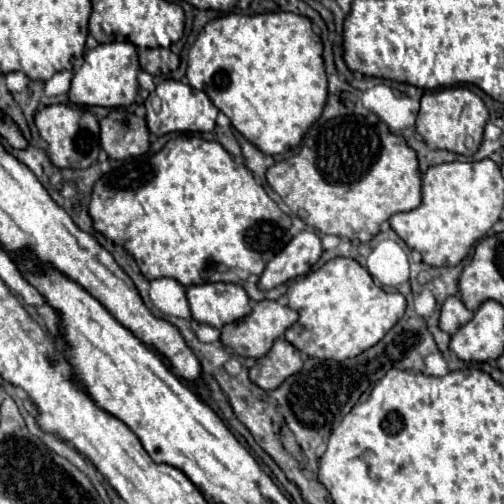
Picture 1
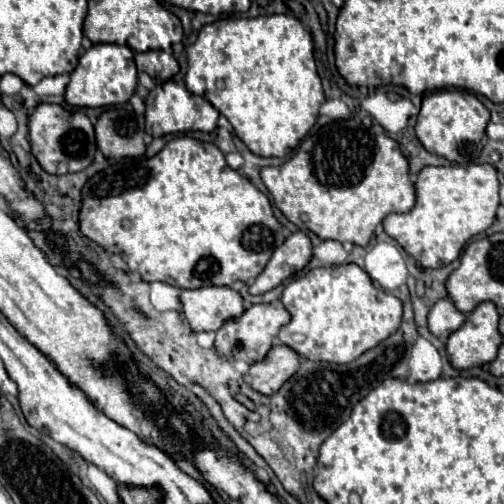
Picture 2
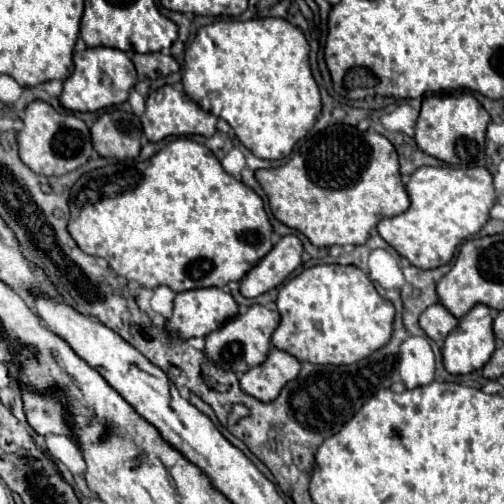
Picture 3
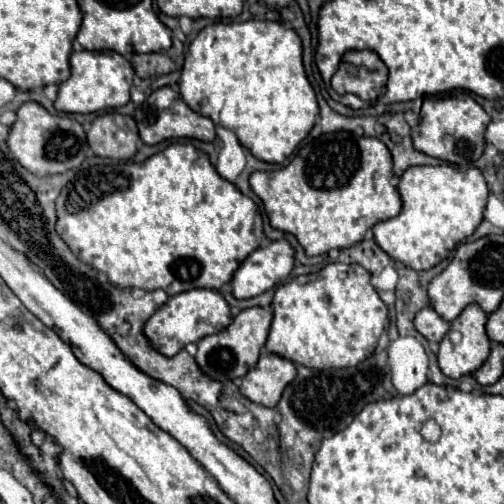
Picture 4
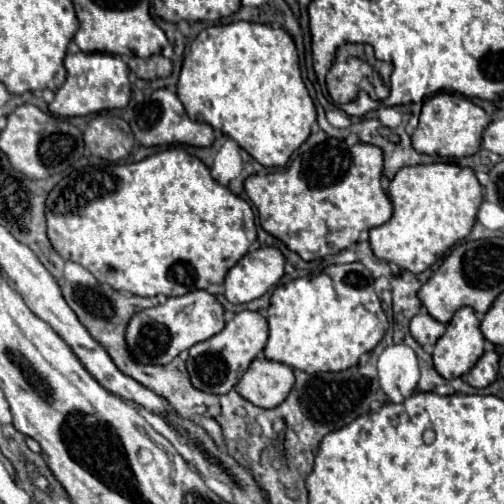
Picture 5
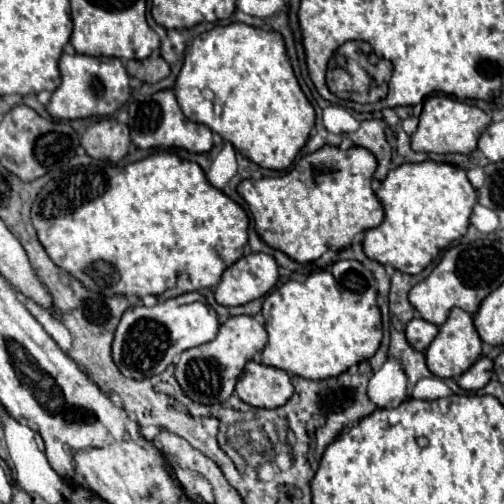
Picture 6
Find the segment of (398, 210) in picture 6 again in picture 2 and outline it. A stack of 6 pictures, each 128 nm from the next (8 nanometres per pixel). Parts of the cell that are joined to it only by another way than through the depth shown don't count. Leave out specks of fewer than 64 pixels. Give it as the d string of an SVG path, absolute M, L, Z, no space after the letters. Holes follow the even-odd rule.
M453 163L450 166L422 168L416 182L414 182L416 206L406 214L386 216L382 222L384 232L390 238L394 238L406 250L406 254L410 254L422 268L442 268L460 256L460 250L464 248L464 244L472 236L484 232L494 222L494 214L496 214L496 208L500 204L498 186L500 186L498 174L496 174L496 168L492 164L460 166L460 164Z

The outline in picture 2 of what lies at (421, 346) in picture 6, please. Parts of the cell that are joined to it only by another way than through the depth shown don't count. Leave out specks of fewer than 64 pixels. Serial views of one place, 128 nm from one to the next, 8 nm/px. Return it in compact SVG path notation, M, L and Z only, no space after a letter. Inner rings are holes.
M448 298L438 300L438 302L430 308L430 312L428 312L428 328L430 328L430 332L432 332L436 338L440 338L442 342L444 342L454 330L458 330L458 328L464 324L464 320L466 320L466 316L464 316L462 312L458 312Z

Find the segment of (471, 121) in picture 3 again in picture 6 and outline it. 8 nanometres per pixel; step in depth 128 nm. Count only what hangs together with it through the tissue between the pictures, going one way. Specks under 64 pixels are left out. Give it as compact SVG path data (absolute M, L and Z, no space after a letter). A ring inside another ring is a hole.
M430 96L423 102L422 112L419 116L418 130L411 136L411 148L416 152L436 152L436 154L448 154L448 152L458 152L458 154L470 154L484 128L490 124L490 116L482 112L480 108L460 102L452 96Z

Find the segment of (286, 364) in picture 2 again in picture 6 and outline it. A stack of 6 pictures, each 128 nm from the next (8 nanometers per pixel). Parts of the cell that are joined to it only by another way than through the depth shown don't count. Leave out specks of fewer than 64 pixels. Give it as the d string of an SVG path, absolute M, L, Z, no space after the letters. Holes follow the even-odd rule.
M250 360L244 366L242 376L236 384L236 394L242 402L256 408L278 408L284 406L294 388L290 376L284 370Z

